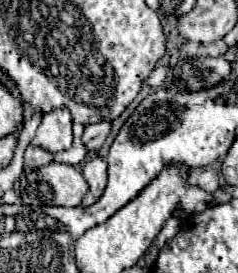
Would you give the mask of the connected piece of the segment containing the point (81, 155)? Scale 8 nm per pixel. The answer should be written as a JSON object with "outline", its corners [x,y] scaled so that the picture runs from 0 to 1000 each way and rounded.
{"outline":[[[315,454],[315,469],[307,469],[307,484],[315,484],[307,535],[298,535],[290,549],[273,549],[273,557],[248,557],[248,564],[231,571],[239,593],[290,593],[290,601],[324,608],[324,601],[340,601],[340,593],[357,586],[357,571],[366,571],[366,542],[357,542],[349,520],[340,520],[340,491],[349,491],[349,476],[357,476],[349,454]]]}

